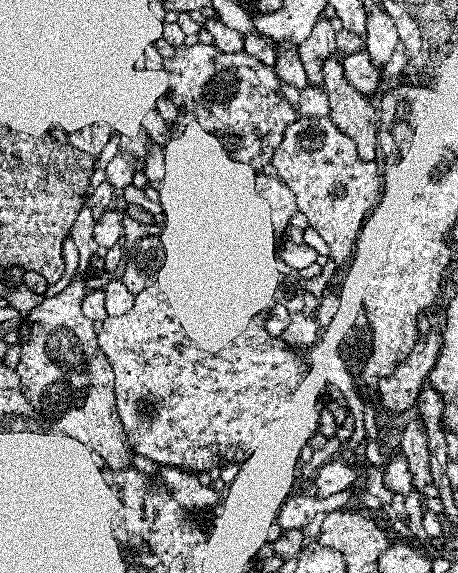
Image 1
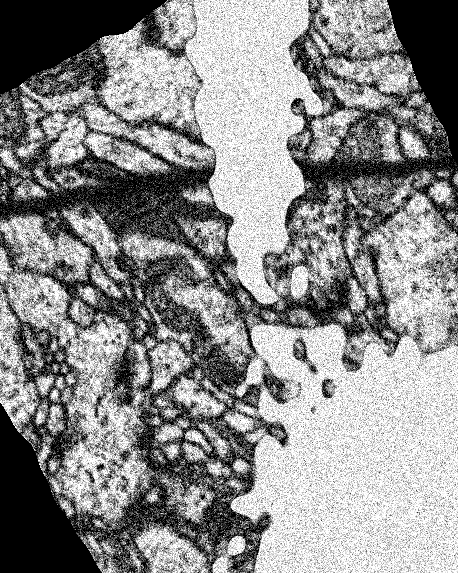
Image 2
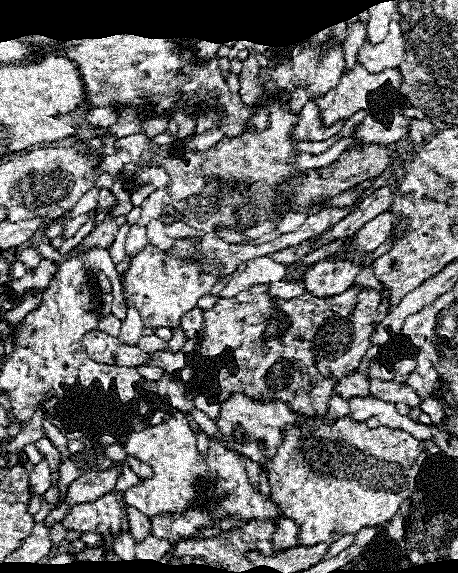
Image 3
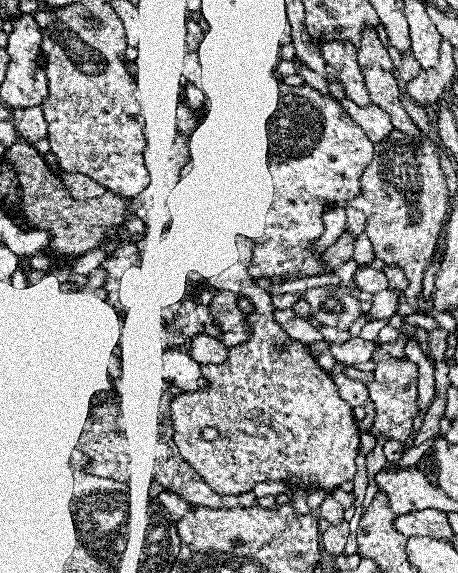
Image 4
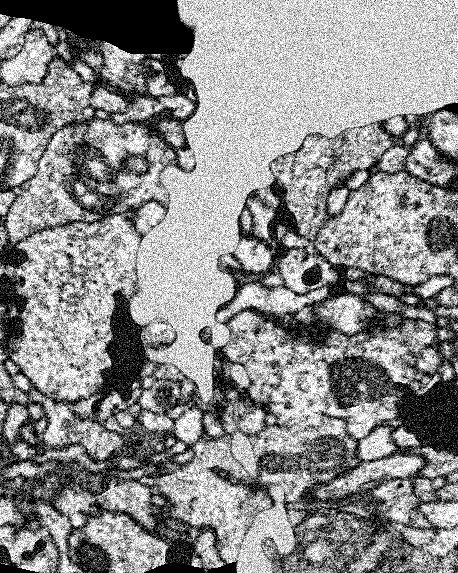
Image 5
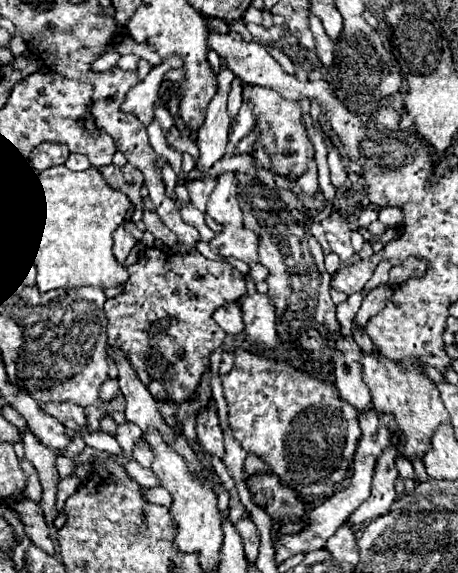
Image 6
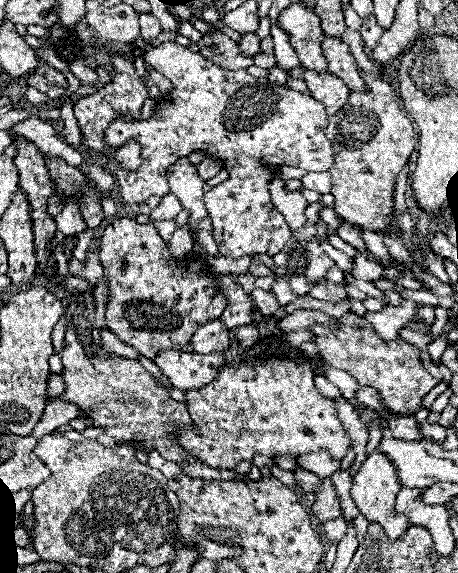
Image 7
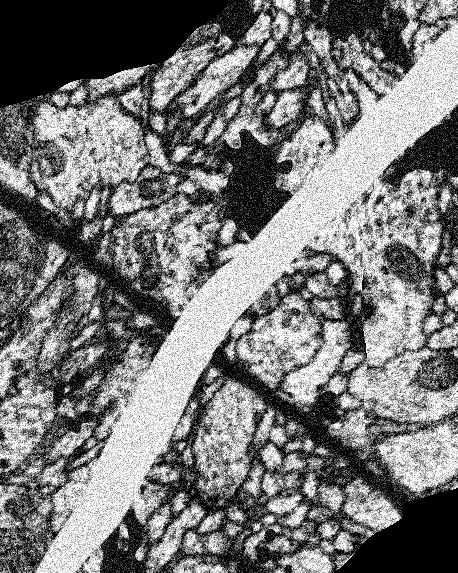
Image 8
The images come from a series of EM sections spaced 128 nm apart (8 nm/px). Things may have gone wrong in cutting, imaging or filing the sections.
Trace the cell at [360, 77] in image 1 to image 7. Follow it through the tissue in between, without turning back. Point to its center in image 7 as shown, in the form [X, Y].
[405, 32]

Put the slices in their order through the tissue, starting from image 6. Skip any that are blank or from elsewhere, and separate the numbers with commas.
6, 2, 3, 8, 7, 4, 5, 1

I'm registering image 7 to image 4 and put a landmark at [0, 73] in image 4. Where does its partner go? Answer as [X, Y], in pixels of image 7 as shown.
[22, 64]

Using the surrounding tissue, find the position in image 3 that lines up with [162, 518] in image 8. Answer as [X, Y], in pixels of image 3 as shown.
[338, 82]

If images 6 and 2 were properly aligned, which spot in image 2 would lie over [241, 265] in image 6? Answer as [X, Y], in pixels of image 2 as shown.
[257, 318]

